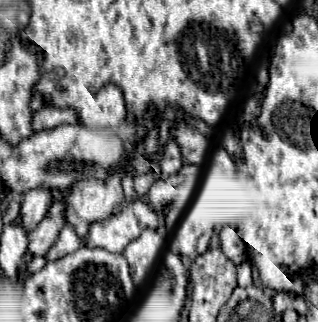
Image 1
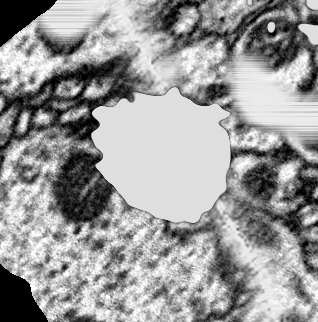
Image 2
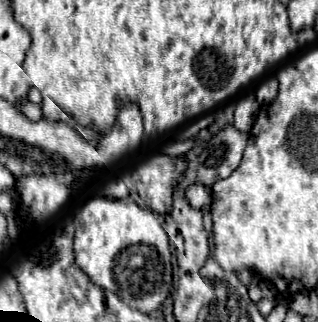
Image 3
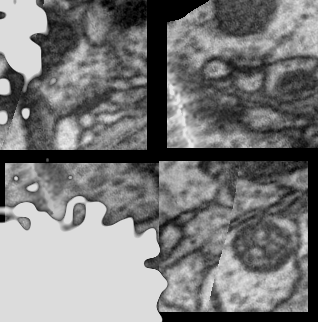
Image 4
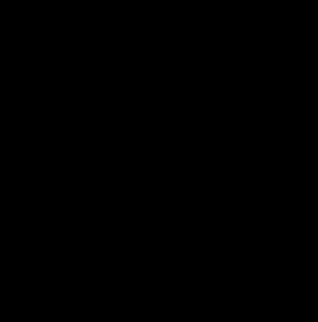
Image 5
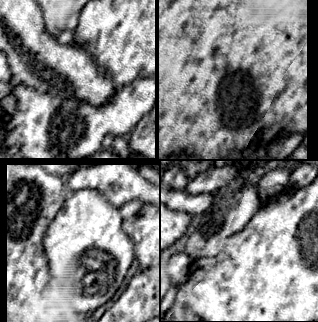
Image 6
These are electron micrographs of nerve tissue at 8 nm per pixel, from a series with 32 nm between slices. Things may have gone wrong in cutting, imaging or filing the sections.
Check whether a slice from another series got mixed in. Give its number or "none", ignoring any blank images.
none

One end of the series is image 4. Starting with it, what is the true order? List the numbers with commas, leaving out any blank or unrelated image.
4, 3, 6, 2, 1

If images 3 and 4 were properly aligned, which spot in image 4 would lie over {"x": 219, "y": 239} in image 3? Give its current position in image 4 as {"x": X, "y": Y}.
{"x": 196, "y": 200}

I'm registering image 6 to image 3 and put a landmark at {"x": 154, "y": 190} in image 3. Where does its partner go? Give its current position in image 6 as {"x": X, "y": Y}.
{"x": 149, "y": 241}

